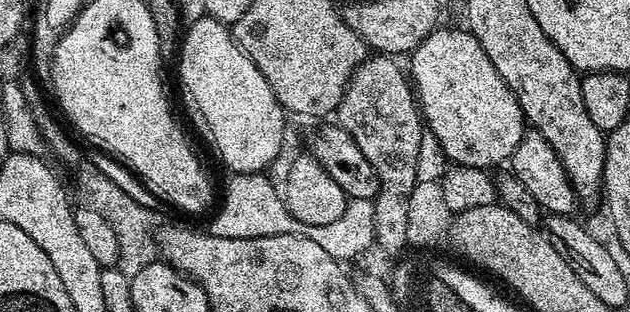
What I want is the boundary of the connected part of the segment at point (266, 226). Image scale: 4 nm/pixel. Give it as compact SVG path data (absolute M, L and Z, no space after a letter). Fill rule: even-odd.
M266 174L230 176L223 191L223 204L209 226L210 234L217 237L273 237L274 235L303 235L320 245L334 259L348 261L362 256L375 243L375 204L365 198L350 199L339 219L325 225L300 224L290 215L280 188L267 180Z

